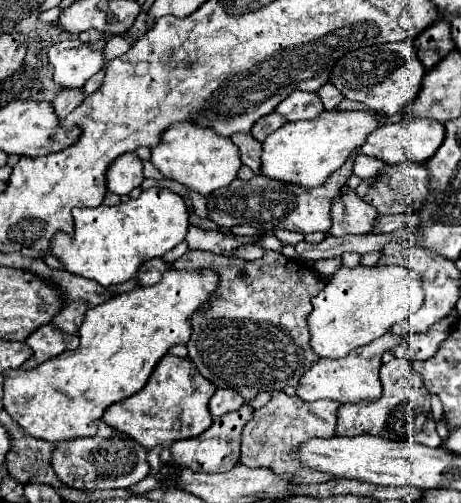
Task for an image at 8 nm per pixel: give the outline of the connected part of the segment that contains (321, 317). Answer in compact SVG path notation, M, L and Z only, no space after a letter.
M400 265L390 267L340 267L332 281L312 297L312 313L308 317L310 347L330 359L346 357L352 349L372 343L390 331L390 327L410 317L422 305L422 287L418 275Z

